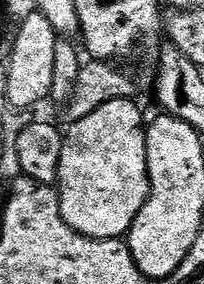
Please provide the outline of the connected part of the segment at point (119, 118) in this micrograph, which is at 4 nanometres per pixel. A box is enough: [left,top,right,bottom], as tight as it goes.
[56,98,149,239]

